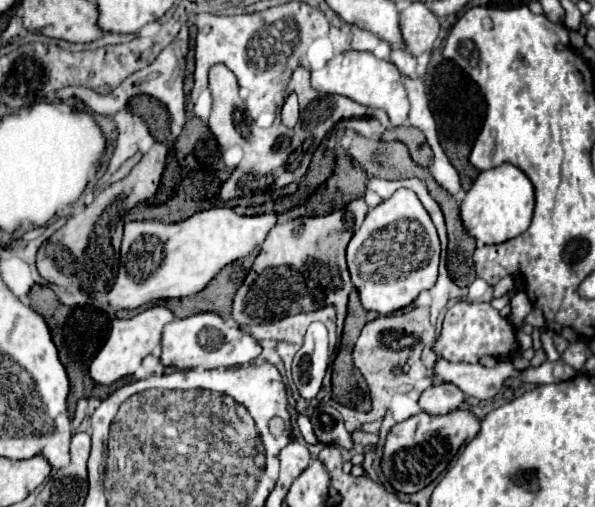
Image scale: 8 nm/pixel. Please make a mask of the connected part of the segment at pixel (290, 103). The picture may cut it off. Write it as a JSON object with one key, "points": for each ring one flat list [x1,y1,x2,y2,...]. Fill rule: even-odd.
{"points":[[292,93,286,102,284,102,284,108,282,108,282,122,288,126,288,128,294,128,300,120,300,107,298,98,295,93]]}

